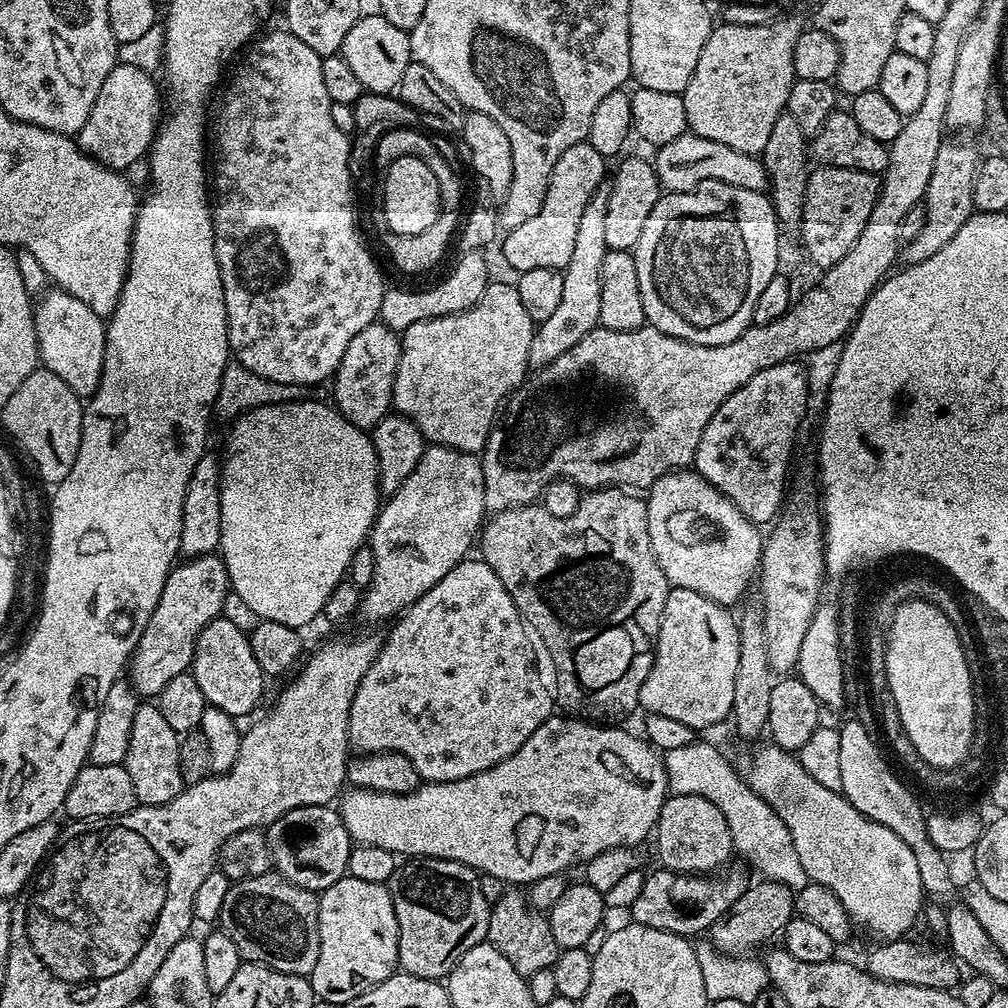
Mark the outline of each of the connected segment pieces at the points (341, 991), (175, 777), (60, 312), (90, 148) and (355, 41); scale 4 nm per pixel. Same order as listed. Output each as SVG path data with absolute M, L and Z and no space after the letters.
M352 875L343 876L334 886L319 893L318 906L318 962L310 977L312 995L317 1000L325 1000L333 1006L342 1006L354 998L378 986L397 971L398 958L398 918L394 914L394 902L388 892L388 885L378 882L364 882Z
M152 702L137 703L134 723L130 726L130 746L123 763L126 774L130 774L130 782L134 782L137 805L162 806L162 802L178 798L180 791L185 788L178 762L180 737L181 733L175 732L166 723L166 718L162 718L159 706Z
M52 286L35 301L36 333L40 364L49 368L62 382L70 386L81 398L91 398L98 390L102 378L102 364L106 354L105 321L86 302L80 302L74 294Z
M117 62L106 74L94 106L87 109L84 125L80 128L78 143L82 151L106 168L128 170L131 164L145 159L156 136L162 116L162 94L156 90L153 73L135 66Z
M379 14L361 15L354 26L346 33L346 42L342 42L339 56L346 58L346 62L354 70L358 82L362 82L365 92L383 92L392 94L399 89L402 82L402 73L406 66L414 63L410 50L408 33L398 30L391 22Z

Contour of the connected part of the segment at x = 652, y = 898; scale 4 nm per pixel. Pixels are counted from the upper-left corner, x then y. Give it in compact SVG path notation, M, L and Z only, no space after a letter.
M648 872L644 877L642 891L630 909L631 919L637 924L673 932L685 938L696 938L699 932L707 933L713 924L727 916L730 906L738 902L746 881L740 872L732 872L724 884L716 884L712 874L685 874L682 872Z

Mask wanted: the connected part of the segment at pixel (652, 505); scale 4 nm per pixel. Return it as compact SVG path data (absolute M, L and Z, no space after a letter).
M673 470L667 472L662 478L655 480L651 488L647 489L646 499L648 502L648 529L650 530L650 542L652 543L654 554L658 558L658 566L666 574L669 585L673 588L694 590L694 594L702 594L714 602L718 602L725 606L732 606L732 603L747 590L748 583L750 583L751 580L753 583L753 581L757 579L760 566L760 554L762 551L761 529L740 513L738 506L730 497L723 496L706 477L700 475L700 473L695 470Z

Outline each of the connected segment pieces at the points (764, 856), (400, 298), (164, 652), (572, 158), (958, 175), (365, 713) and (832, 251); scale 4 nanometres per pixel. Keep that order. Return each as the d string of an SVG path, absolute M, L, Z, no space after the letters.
M698 738L690 746L678 746L678 750L663 753L664 773L668 779L668 790L673 796L694 794L714 802L730 826L732 847L737 853L760 864L767 879L775 880L793 890L804 887L806 877L792 845L786 826L780 821L776 811L761 796L748 787L747 781L728 765L728 760L704 738Z
M483 251L461 255L458 259L460 261L453 266L452 273L441 284L436 284L433 288L411 292L408 288L389 287L382 298L379 319L393 332L403 334L410 326L414 326L414 322L454 316L468 308L473 308L478 298L482 298L482 294L488 289L490 283L488 264L484 261L484 255Z
M218 554L202 556L191 562L179 563L173 567L166 578L166 586L162 590L162 598L150 614L150 622L146 622L146 630L142 630L140 641L126 665L126 680L132 685L133 692L140 698L159 697L160 691L170 682L170 678L178 678L178 674L189 671L192 666L192 655L196 649L198 634L210 621L217 619L224 611L224 600L228 597L230 585L224 559Z
M587 142L570 146L554 162L554 170L550 174L550 182L546 190L546 198L542 202L542 210L534 214L518 230L507 233L504 240L504 260L519 274L526 270L546 270L547 268L565 269L574 254L574 242L578 239L578 226L582 223L582 214L586 210L586 202L594 198L594 194L605 183L604 164L606 157L598 154L594 146Z
M951 138L941 143L938 158L934 158L934 174L930 174L930 186L926 186L922 201L922 230L918 230L918 234L914 234L914 238L907 241L902 248L902 260L905 265L926 262L926 258L938 254L938 250L942 250L942 246L946 246L946 242L950 242L950 238L954 238L954 234L958 234L958 230L966 226L966 222L974 214L972 191L977 167L978 155L976 156L974 145Z
M483 558L472 559L461 560L454 566L454 570L450 570L450 574L446 574L446 578L442 578L442 582L435 584L430 591L422 594L422 598L418 598L409 608L404 609L399 619L391 625L391 627L393 626L392 633L383 637L378 658L374 658L370 670L366 670L358 690L354 694L354 702L350 706L349 745L361 744L364 750L402 754L406 758L410 758L414 770L418 770L421 781L430 784L454 782L462 778L470 778L482 770L490 770L490 766L510 758L510 754L514 754L518 750L518 746L522 746L522 742L526 742L526 738L530 738L530 734L534 734L534 730L538 730L538 726L542 726L542 722L546 722L554 712L553 693L550 691L549 685L548 688L544 685L544 680L540 677L539 670L536 669L537 645L530 635L530 629L524 617L520 615L518 606L514 606L514 598L510 598L506 586L502 586L498 574L494 574L494 570L490 570L490 566Z
M816 166L808 173L802 218L798 221L804 252L820 270L834 266L846 258L846 250L858 242L858 234L870 218L880 196L880 180L873 173L853 168Z

